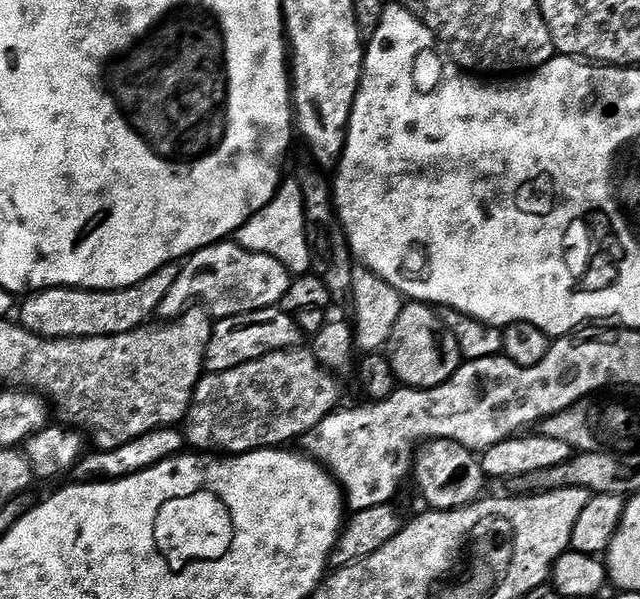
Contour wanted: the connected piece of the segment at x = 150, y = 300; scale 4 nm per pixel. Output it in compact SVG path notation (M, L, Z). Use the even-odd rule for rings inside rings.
M178 265L163 266L141 284L130 286L124 290L78 290L72 286L51 286L48 290L36 290L22 299L23 307L21 305L18 307L17 318L25 329L45 339L117 336L130 330L138 330L150 319L147 318L150 314L154 315L158 311L161 300L165 300L169 288L173 288L173 284L177 284L179 272Z

